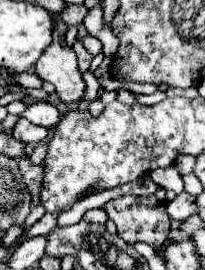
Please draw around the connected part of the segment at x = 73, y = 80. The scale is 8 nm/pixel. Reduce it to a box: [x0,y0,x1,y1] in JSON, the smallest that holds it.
[34,21,86,107]

